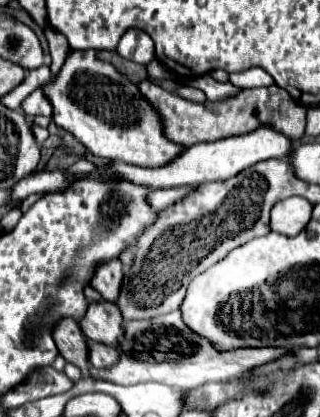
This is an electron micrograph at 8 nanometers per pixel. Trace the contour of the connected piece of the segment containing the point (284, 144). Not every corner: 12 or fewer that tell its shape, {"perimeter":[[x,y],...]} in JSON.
{"perimeter":[[271,127],[187,147],[171,165],[113,163],[153,189],[225,181],[293,145]]}

